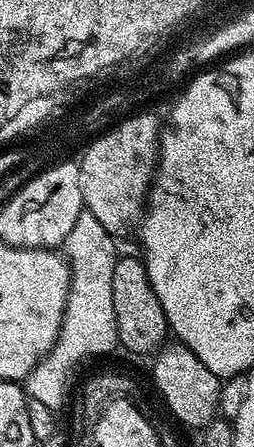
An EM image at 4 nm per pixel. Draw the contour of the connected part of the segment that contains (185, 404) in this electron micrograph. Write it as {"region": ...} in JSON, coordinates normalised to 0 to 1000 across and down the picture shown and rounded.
{"region":[[[665,767],[598,801],[602,861],[634,877],[650,906],[728,951],[787,955],[843,940],[862,924],[874,846],[850,843],[732,772]]]}

